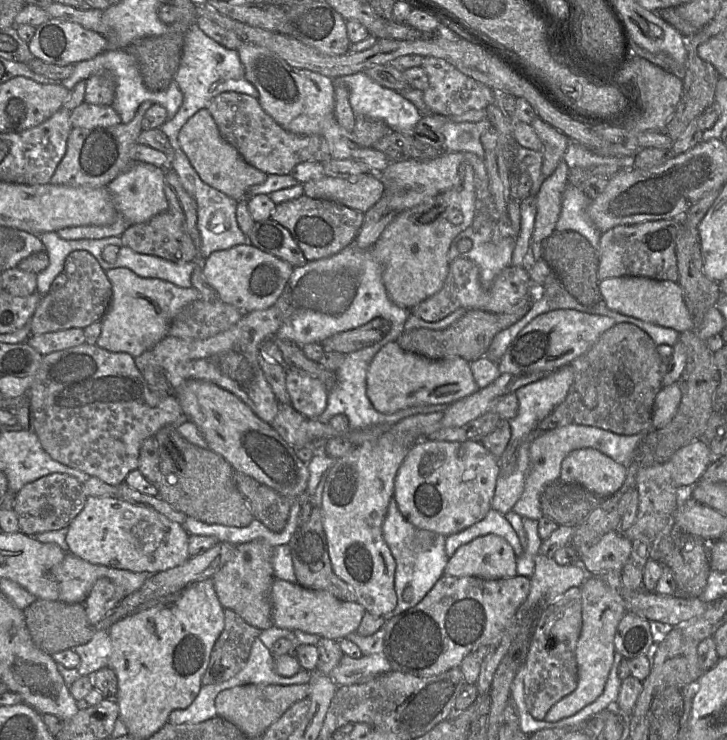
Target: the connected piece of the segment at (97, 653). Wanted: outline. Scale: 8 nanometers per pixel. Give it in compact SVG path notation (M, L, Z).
M95 630L86 644L72 648L80 657L77 671L80 676L93 676L100 669L108 667L112 652L109 633L106 630Z

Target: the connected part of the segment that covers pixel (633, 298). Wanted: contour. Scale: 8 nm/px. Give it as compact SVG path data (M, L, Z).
M623 276L600 281L599 290L607 307L623 315L671 328L678 333L695 328L684 301L684 291L679 283L647 277Z

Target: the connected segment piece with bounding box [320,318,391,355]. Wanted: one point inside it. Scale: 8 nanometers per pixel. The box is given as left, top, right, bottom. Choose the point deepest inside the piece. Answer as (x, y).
(346, 342)

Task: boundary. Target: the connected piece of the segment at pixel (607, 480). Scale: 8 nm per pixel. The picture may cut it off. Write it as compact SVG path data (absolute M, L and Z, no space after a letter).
M582 448L564 458L559 479L580 484L600 497L607 497L622 487L626 472L625 465L602 452L594 448Z

